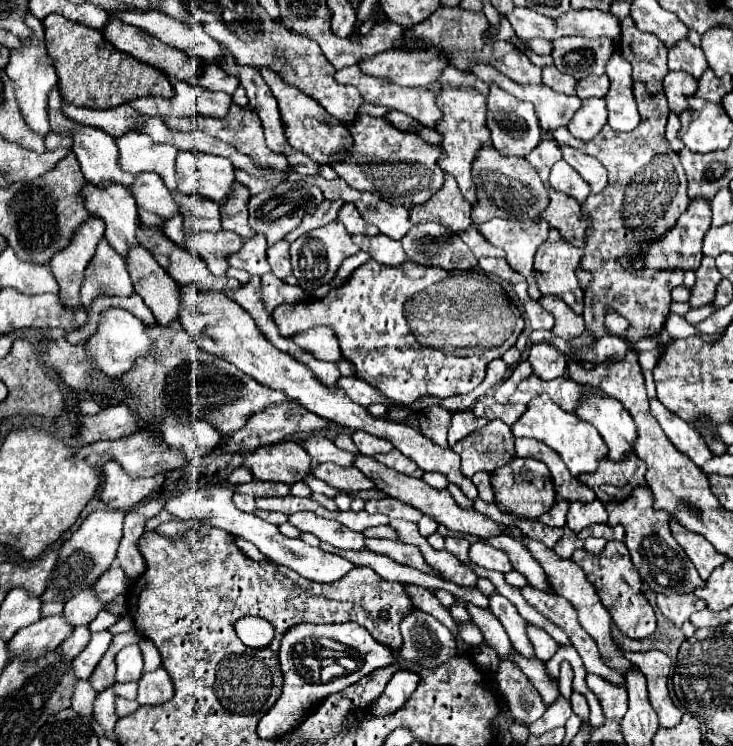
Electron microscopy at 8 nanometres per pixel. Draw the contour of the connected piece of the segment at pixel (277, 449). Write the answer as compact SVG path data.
M284 440L278 444L258 446L246 456L242 466L248 468L258 480L292 484L310 472L310 462L308 452L298 442Z

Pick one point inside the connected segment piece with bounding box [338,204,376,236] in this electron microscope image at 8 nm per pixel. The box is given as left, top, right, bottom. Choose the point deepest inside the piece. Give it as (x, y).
(349, 216)

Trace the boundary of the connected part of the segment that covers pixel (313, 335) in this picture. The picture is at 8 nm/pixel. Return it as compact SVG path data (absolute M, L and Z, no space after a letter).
M318 326L318 328L296 332L292 338L300 348L312 352L318 360L338 362L342 358L338 336L336 336L336 332L332 328Z

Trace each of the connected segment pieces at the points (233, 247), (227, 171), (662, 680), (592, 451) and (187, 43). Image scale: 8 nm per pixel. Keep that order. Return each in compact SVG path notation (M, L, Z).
M198 232L188 238L188 250L198 254L214 276L224 276L228 270L228 256L240 250L244 240L236 232Z
M178 152L176 158L176 176L180 178L178 190L184 194L200 194L212 198L216 204L224 204L234 192L234 166L228 158L212 156L204 152Z
M646 650L646 652L624 652L628 658L648 680L650 704L658 714L660 726L670 728L676 726L682 718L682 710L674 706L668 692L668 674L670 674L670 656L662 650Z
M540 394L530 400L528 410L512 426L512 432L514 432L514 436L536 438L536 440L544 442L546 446L550 446L552 450L556 450L560 454L560 458L564 460L564 464L568 466L572 476L580 476L584 472L594 472L598 468L600 460L608 456L604 440L600 438L600 434L596 434L596 428L588 426L588 422L580 420L576 414L568 414L568 412L560 410L560 406L556 406L548 398L548 394Z
M116 12L116 16L120 16L122 22L128 22L132 26L138 26L142 30L152 32L158 40L162 40L162 42L166 42L166 44L182 50L182 52L194 52L198 58L204 58L206 62L218 64L222 60L220 46L212 38L208 38L208 34L204 34L204 30L200 30L200 26L186 26L186 24L174 20L166 14L160 14L160 12L148 12L148 14L120 14L120 12Z

